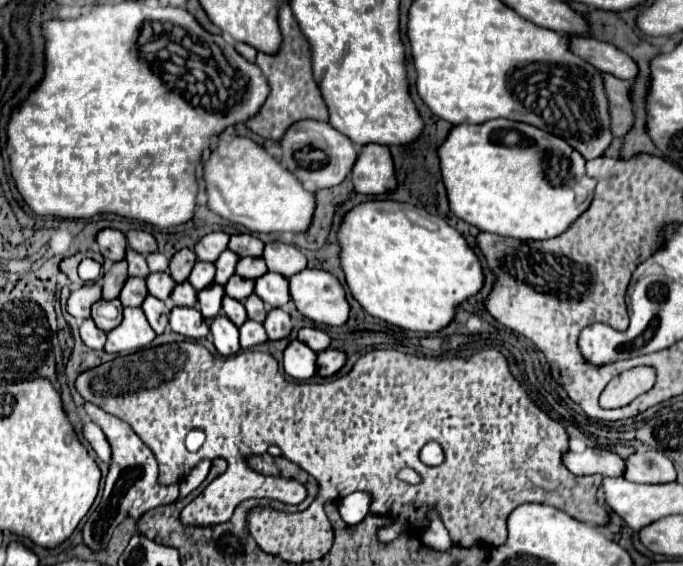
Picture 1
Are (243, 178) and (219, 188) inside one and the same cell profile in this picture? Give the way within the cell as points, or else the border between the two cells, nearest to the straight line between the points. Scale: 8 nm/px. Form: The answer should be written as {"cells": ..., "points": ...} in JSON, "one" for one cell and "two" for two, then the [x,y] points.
{"cells":"one","points":[[234,192]]}

